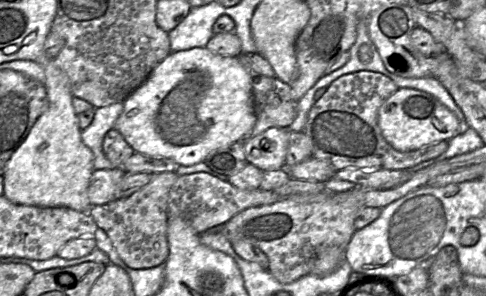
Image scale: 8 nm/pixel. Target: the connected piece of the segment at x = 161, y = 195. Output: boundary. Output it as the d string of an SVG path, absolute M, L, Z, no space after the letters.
M176 172L153 174L147 185L130 196L90 208L89 213L97 227L107 234L118 255L128 267L149 269L166 261L169 254L167 203L170 189L177 178Z

